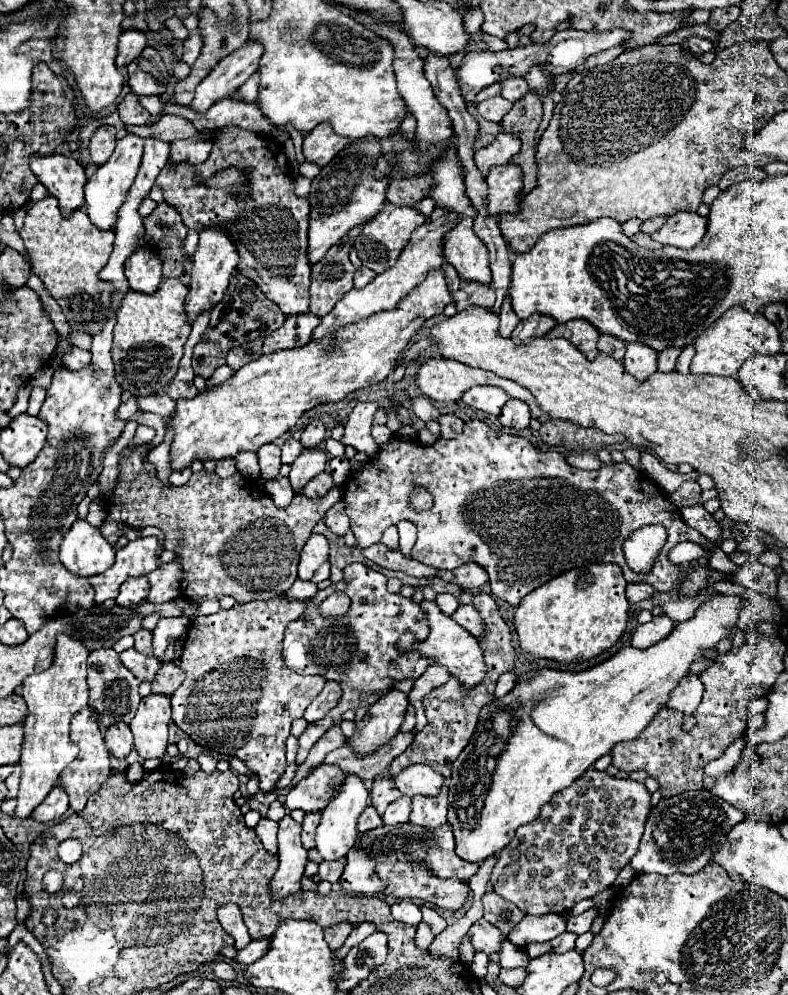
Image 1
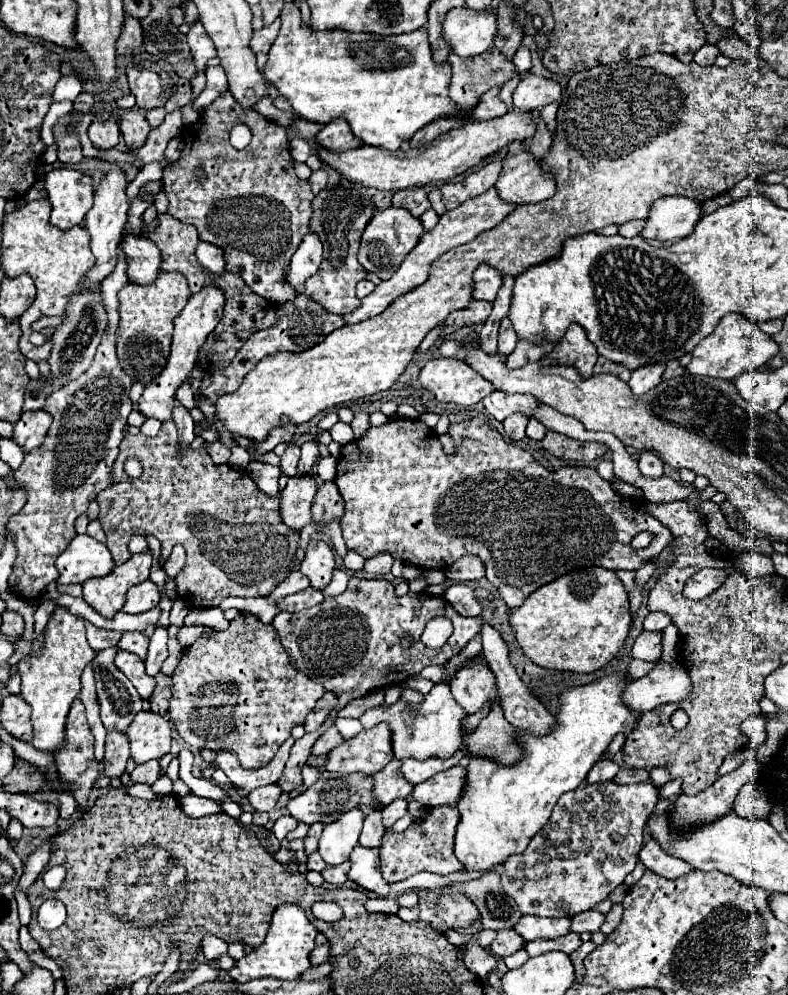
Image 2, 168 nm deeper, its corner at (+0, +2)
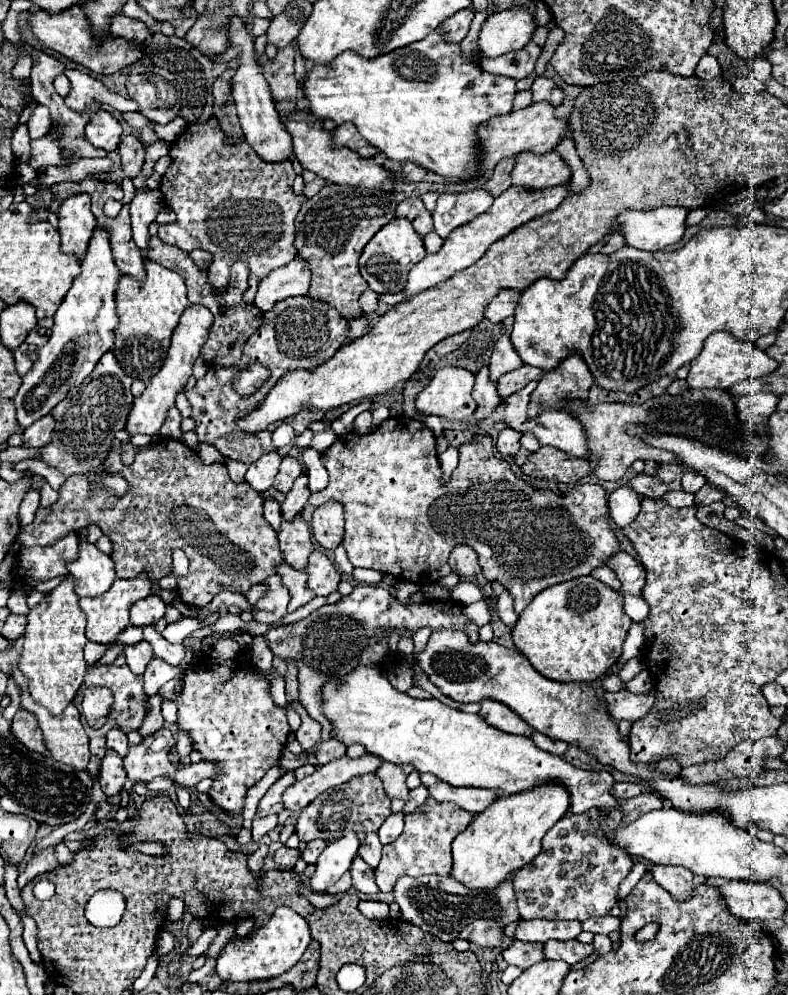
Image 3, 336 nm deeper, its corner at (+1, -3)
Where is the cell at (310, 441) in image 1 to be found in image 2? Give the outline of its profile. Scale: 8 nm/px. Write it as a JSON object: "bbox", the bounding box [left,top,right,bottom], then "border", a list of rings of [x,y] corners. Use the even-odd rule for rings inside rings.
{"bbox":[297,440,319,476],"border":[[[313,440],[313,442],[305,442],[301,446],[301,460],[299,460],[299,466],[297,466],[297,474],[299,476],[307,476],[311,474],[315,462],[319,460],[319,444]]]}

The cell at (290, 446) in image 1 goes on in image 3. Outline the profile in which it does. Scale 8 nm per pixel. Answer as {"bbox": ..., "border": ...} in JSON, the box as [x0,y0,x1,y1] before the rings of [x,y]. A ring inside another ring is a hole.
{"bbox":[274,455,302,493],"border":[[[290,455],[282,457],[282,463],[280,463],[280,471],[276,475],[276,481],[274,481],[274,487],[282,493],[288,493],[292,489],[292,483],[294,479],[302,473],[302,463]]]}

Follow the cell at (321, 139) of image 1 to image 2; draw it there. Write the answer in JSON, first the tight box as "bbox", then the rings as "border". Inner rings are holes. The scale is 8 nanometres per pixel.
{"bbox":[315,118,363,152],"border":[[[337,118],[333,122],[329,122],[317,136],[315,136],[317,144],[331,150],[331,152],[345,152],[351,148],[359,148],[363,142],[351,132],[351,126],[343,120]]]}

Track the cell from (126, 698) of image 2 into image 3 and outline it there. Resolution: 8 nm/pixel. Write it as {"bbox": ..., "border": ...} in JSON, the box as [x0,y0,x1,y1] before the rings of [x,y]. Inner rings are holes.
{"bbox":[106,727,128,757],"border":[[[112,727],[108,731],[108,735],[106,735],[106,747],[114,749],[122,757],[126,755],[126,751],[128,751],[128,737],[124,735],[124,731],[120,727]]]}

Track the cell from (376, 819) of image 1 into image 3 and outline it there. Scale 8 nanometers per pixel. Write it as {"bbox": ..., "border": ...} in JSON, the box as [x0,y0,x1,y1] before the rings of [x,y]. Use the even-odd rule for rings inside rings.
{"bbox":[358,833,382,867],"border":[[[368,833],[364,837],[364,841],[360,843],[360,849],[358,849],[358,855],[372,867],[378,865],[380,857],[382,857],[382,843],[378,839],[378,833]]]}

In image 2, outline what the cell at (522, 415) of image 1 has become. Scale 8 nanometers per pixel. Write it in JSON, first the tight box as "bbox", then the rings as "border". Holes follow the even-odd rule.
{"bbox":[503,414,527,440],"border":[[[513,414],[503,422],[505,434],[511,440],[523,440],[525,438],[525,426],[527,426],[527,420],[525,420],[523,414]]]}

